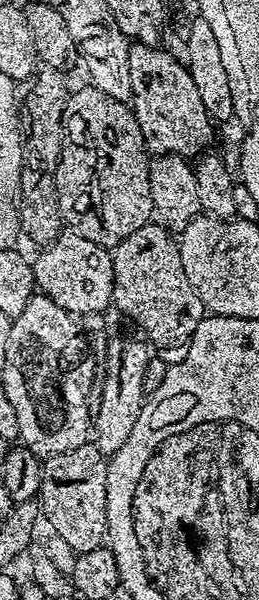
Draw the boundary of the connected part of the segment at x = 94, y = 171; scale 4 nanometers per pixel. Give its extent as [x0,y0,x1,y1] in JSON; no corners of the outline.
[53,85,155,247]

